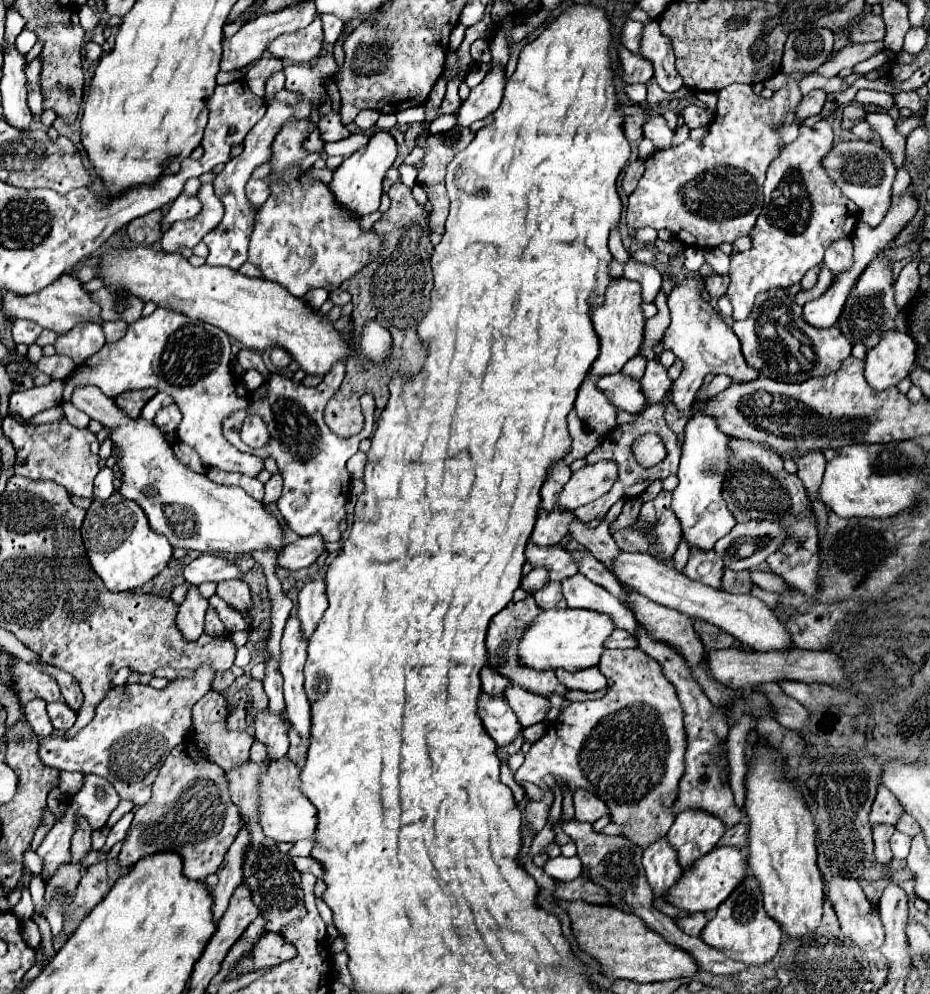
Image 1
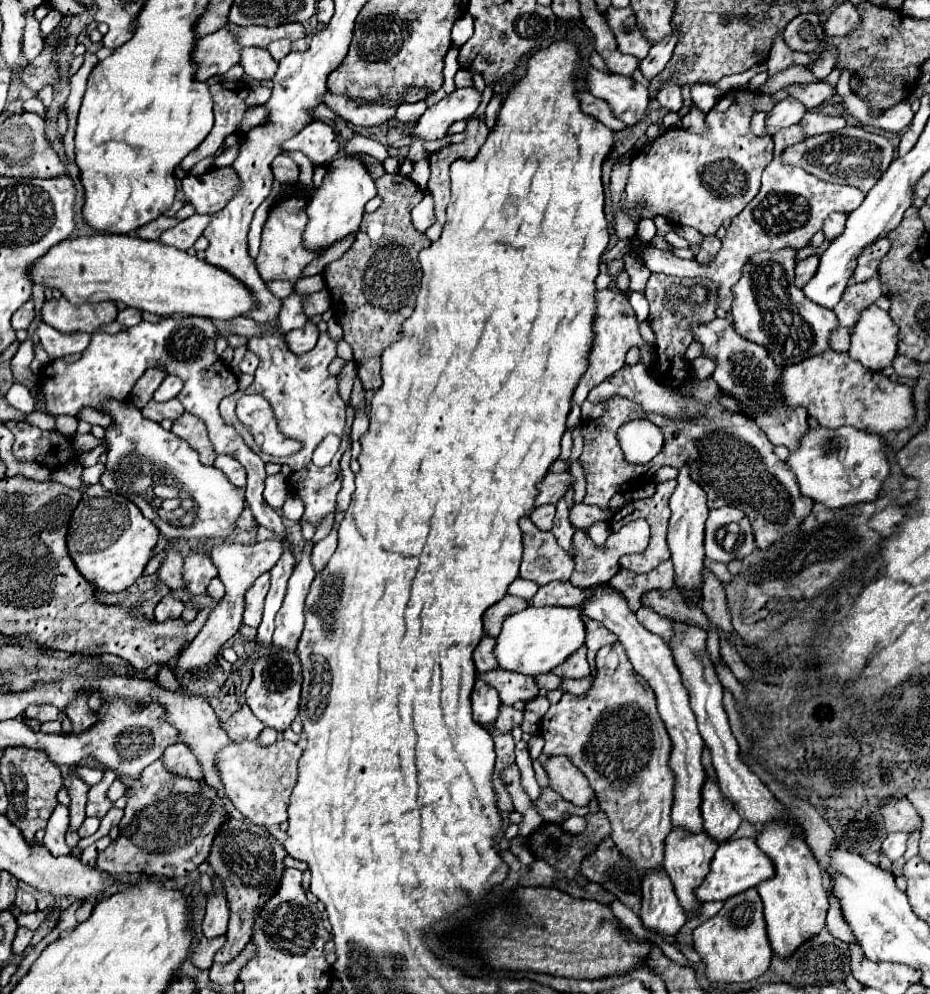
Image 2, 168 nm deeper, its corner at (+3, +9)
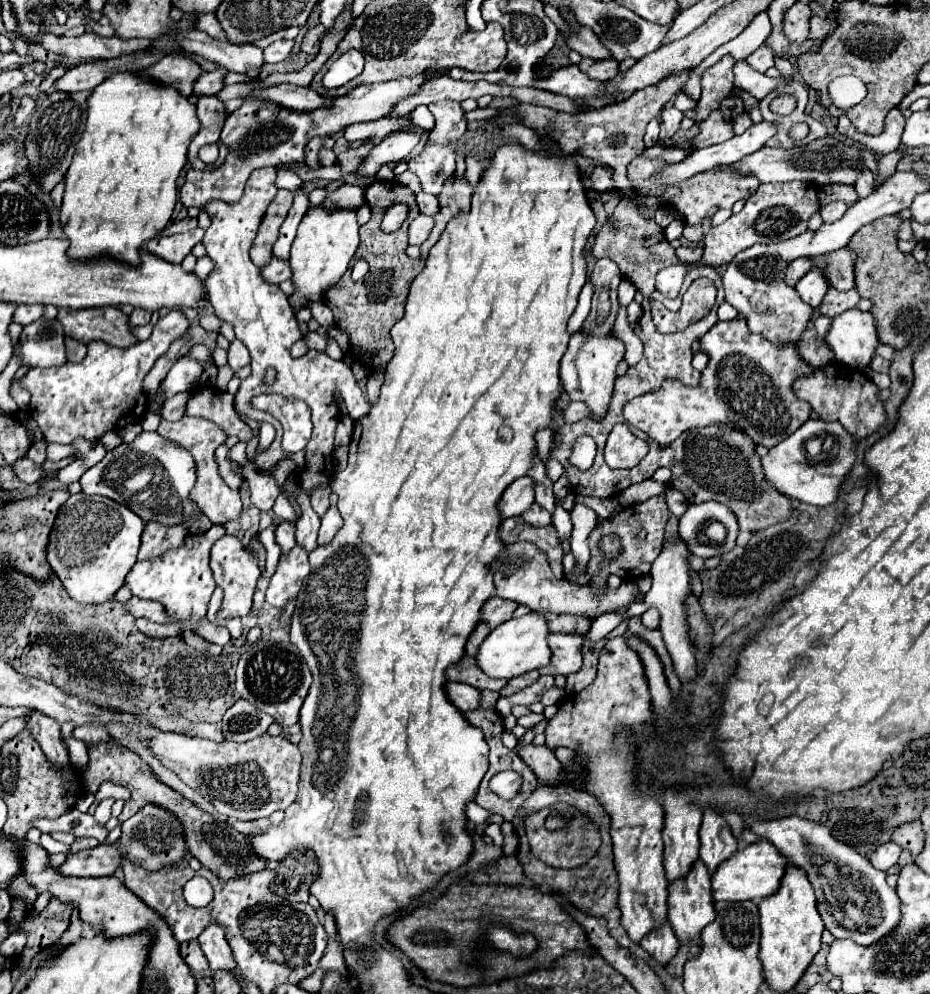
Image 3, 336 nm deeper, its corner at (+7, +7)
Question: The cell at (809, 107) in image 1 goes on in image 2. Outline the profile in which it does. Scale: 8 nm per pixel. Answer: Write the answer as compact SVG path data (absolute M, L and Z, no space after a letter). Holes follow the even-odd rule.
M786 97L784 101L776 103L770 113L766 113L766 133L764 135L772 137L774 133L778 133L778 129L796 125L804 113L806 113L806 107L800 101L796 101L794 97Z

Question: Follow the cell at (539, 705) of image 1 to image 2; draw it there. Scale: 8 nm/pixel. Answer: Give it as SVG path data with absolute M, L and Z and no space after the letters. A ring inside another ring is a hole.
M492 669L486 673L476 673L476 677L494 687L504 705L514 705L518 701L532 701L538 695L538 685L534 677L526 677L522 673Z

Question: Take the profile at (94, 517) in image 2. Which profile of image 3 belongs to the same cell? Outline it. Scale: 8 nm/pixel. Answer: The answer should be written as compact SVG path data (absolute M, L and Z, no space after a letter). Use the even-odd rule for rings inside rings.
M84 491L70 495L70 499L60 507L54 531L50 533L50 547L48 547L48 559L56 573L56 577L64 583L66 591L74 601L98 605L116 595L116 591L124 585L126 575L136 563L136 555L140 549L140 535L144 531L144 521L126 509L124 505L106 499L102 495L84 495Z

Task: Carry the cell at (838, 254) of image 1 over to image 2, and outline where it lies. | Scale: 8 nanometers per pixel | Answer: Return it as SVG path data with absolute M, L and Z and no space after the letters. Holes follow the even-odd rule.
M830 213L830 217L826 217L826 221L824 221L826 239L834 241L842 233L844 223L846 223L846 215L844 213Z

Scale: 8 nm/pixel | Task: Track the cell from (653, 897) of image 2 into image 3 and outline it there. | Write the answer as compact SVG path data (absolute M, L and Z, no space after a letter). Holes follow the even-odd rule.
M664 921L658 929L652 929L646 939L640 941L640 947L648 951L658 963L666 965L678 951L680 941L676 939L676 933L670 925L670 921Z

